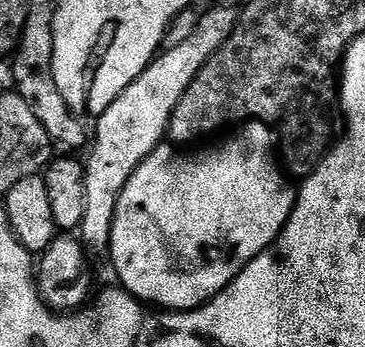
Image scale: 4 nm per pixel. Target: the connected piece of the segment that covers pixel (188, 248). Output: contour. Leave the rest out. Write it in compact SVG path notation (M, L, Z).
M250 121L241 129L235 130L234 133L235 135L227 143L222 143L219 147L210 147L207 151L200 152L199 155L185 155L182 152L185 150L174 145L157 147L140 164L136 173L132 173L128 185L124 185L124 189L120 193L120 201L116 205L116 217L110 234L108 256L110 255L111 261L114 262L114 271L118 274L119 281L122 282L119 284L143 304L153 305L162 311L195 311L196 308L203 307L208 300L220 294L261 251L273 248L274 242L278 240L278 234L284 229L294 208L296 191L293 186L290 188L286 184L285 177L278 172L278 167L274 164L276 136L273 130L267 123Z

